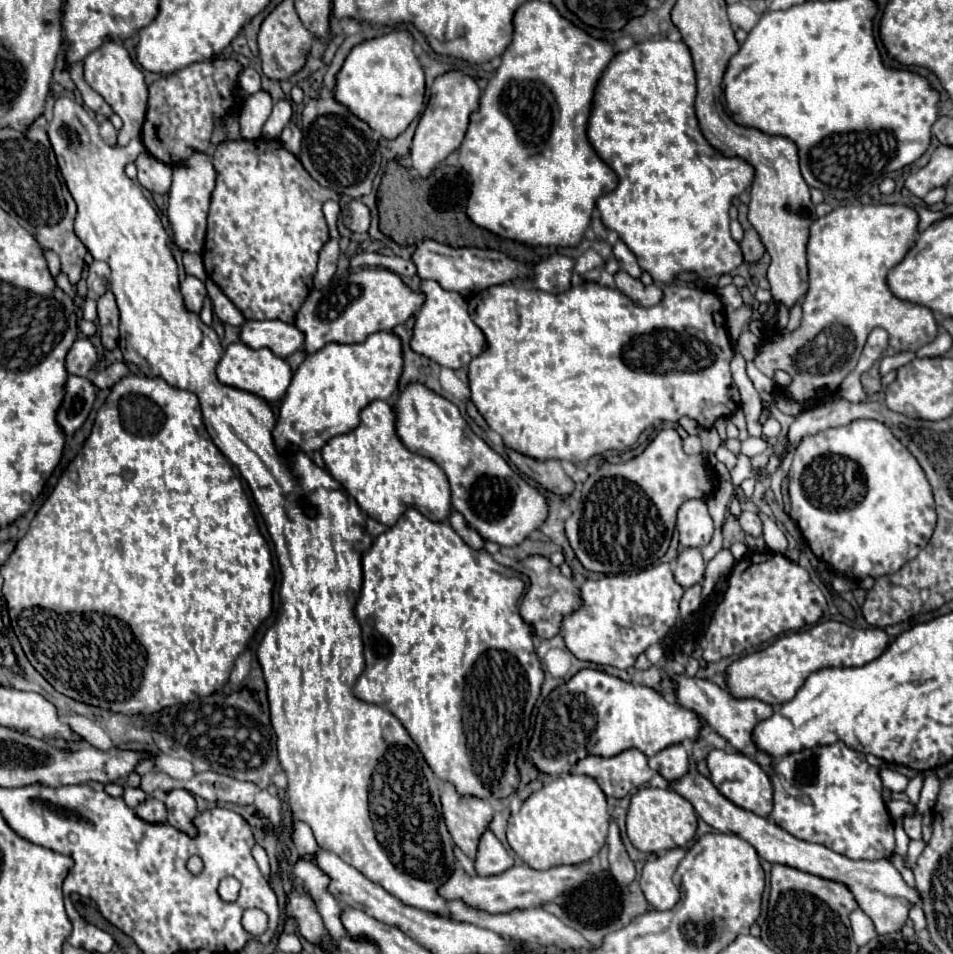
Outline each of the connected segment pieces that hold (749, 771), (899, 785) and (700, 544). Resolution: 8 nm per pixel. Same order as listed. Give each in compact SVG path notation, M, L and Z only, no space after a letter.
M711 751L707 757L707 767L711 771L711 783L717 787L717 791L727 797L737 807L751 811L759 817L769 817L773 809L773 787L769 781L769 775L761 769L759 763L751 761L745 755L729 755L725 751Z
M887 767L879 769L879 777L881 777L883 785L885 785L887 789L891 789L891 791L905 791L905 787L907 787L907 783L909 783L909 779L907 779L905 775L895 773L895 771L887 769Z
M703 499L685 501L677 513L679 543L683 547L703 549L713 537L713 519L707 513Z

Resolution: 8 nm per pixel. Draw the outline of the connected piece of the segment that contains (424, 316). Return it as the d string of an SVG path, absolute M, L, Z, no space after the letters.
M421 281L419 289L425 295L425 303L415 315L413 337L409 341L411 349L449 369L459 369L467 365L471 357L477 357L485 349L485 337L481 329L471 321L467 301L455 291L441 289L437 281Z

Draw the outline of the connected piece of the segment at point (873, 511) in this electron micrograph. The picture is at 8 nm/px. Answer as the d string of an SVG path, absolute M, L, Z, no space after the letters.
M853 421L845 427L835 427L835 429L827 429L821 431L817 435L805 437L799 447L795 449L795 457L793 457L793 465L789 469L789 497L791 497L791 513L789 517L797 523L803 539L807 541L809 549L815 553L817 559L825 561L827 565L833 567L833 571L841 577L849 577L849 579L865 579L865 577L883 577L883 575L891 575L895 571L899 571L907 561L911 561L931 539L933 529L935 529L935 503L933 503L933 493L931 493L931 485L921 469L921 465L915 461L915 457L909 453L909 449L891 433L891 429L887 429L883 423L879 421Z

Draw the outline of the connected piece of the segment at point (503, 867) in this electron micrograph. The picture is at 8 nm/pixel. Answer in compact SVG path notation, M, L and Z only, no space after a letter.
M485 831L479 843L479 853L475 859L475 869L479 875L499 875L513 867L513 857L507 853L507 849L501 845L501 841L491 833Z

